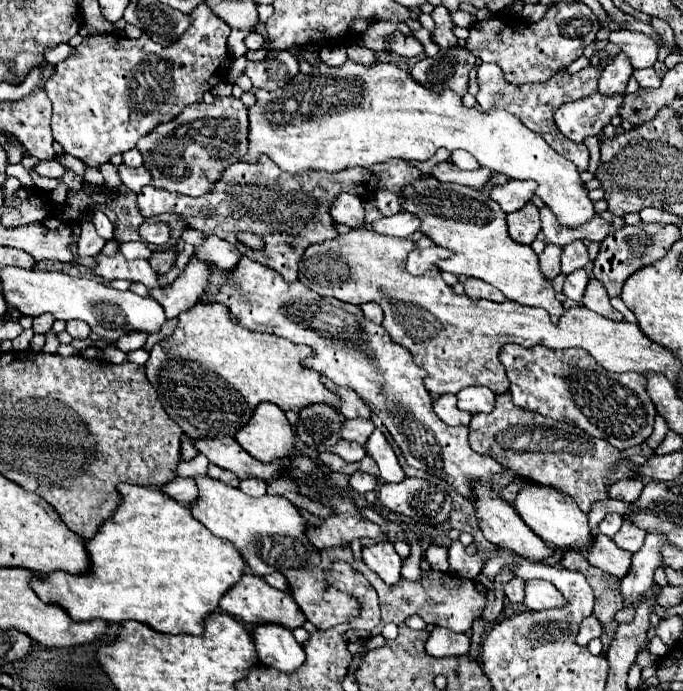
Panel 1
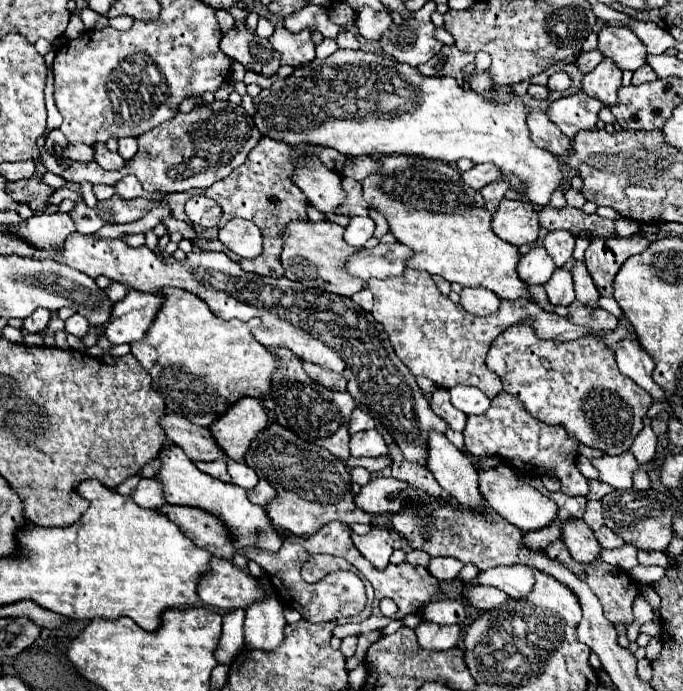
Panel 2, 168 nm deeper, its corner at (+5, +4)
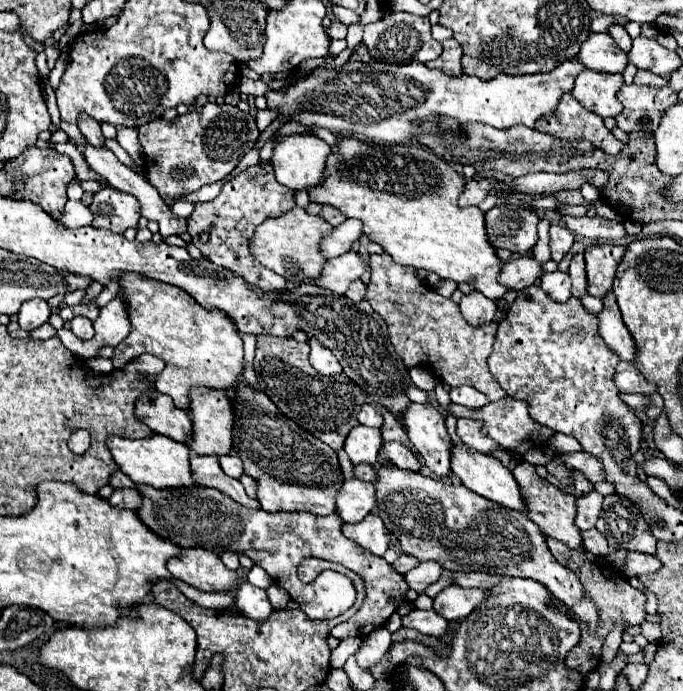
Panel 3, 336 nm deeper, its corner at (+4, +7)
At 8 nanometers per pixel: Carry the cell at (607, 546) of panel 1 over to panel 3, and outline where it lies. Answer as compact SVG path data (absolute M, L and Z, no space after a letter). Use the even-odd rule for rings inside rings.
M523 461L513 469L513 477L517 479L521 493L527 501L527 515L533 519L541 531L553 539L563 541L569 549L581 549L581 529L575 525L575 513L577 513L577 497L573 493L563 493L555 485L551 485L545 479L539 479L535 473L535 465Z

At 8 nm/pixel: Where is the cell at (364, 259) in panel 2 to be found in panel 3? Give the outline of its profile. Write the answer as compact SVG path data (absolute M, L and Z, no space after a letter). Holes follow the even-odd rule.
M347 251L345 255L329 259L325 263L321 277L313 283L325 289L331 289L339 295L345 295L349 283L353 279L361 279L367 269L369 269L369 263L357 251Z

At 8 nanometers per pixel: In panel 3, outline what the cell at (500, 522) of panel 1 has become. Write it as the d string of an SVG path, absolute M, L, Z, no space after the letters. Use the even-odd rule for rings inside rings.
M411 403L403 421L409 439L423 457L425 465L441 479L449 477L453 441L445 429L443 415L431 405Z

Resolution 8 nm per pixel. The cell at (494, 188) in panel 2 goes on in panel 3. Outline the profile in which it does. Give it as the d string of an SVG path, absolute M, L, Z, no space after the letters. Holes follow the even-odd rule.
M469 179L465 185L465 191L459 197L459 205L467 207L467 205L481 205L483 199L493 191L493 183L489 179Z

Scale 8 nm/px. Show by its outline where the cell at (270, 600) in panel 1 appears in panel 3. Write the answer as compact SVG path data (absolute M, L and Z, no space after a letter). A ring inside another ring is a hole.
M183 549L179 559L171 559L167 569L173 577L201 591L233 591L239 583L237 571L229 569L213 551Z

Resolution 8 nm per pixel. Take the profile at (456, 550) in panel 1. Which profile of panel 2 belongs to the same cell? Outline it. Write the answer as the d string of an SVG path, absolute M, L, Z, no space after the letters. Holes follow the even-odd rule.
M430 558L426 568L436 580L454 580L462 566L464 564L456 562L456 558Z

